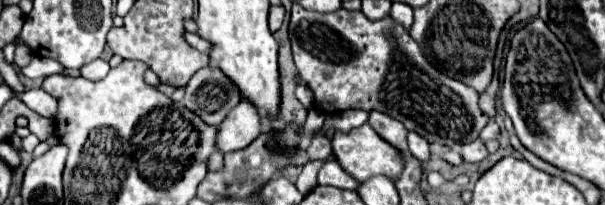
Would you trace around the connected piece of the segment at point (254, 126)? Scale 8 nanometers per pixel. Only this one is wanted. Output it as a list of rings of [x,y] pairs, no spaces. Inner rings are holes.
[[[242,99],[240,105],[236,105],[236,109],[232,109],[232,113],[228,113],[228,117],[218,125],[216,147],[222,153],[244,149],[260,133],[262,133],[262,115],[250,101]]]

